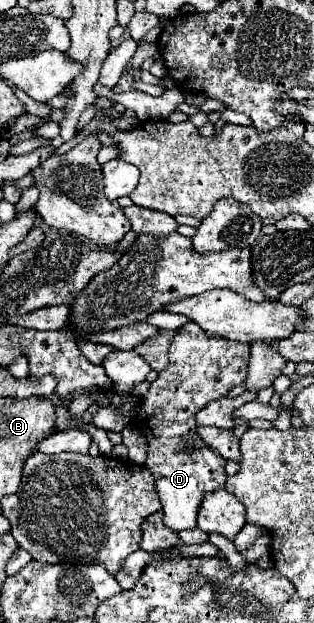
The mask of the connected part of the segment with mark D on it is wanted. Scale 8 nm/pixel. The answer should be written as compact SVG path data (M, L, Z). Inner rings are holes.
M186 323L170 343L170 365L158 375L146 397L142 397L138 413L146 415L138 415L138 419L142 425L148 425L142 429L148 439L148 459L144 465L150 467L156 479L164 525L172 531L196 529L204 495L222 489L226 483L226 459L200 441L194 415L244 381L248 355L248 343L210 339L196 323Z

